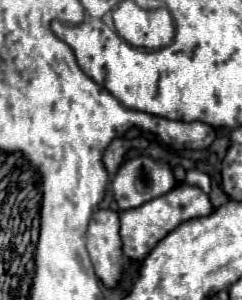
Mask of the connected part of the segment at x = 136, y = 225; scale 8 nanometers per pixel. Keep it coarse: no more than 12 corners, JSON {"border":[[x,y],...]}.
{"border":[[180,183],[120,213],[124,257],[142,263],[176,225],[208,217],[208,195]]}

